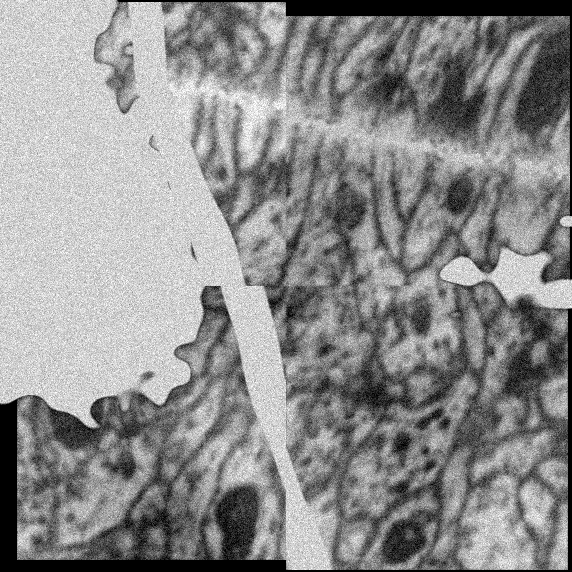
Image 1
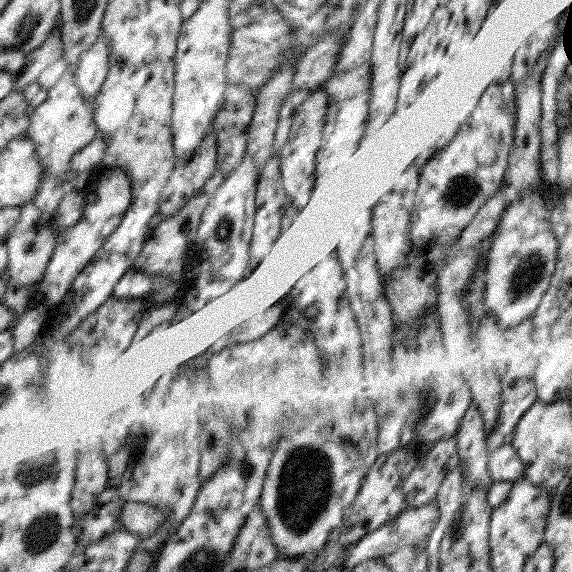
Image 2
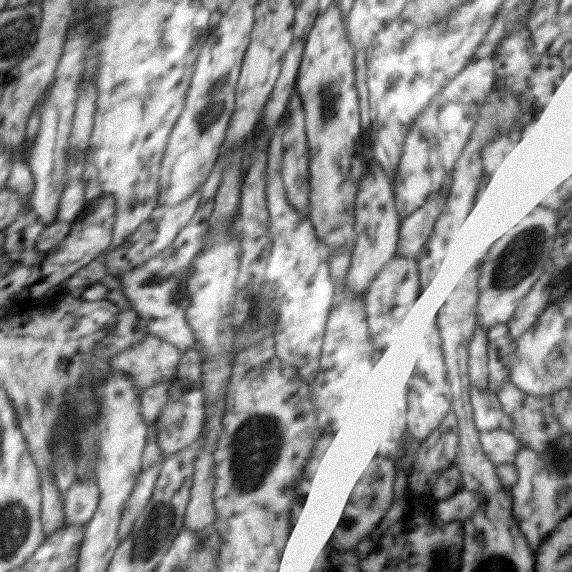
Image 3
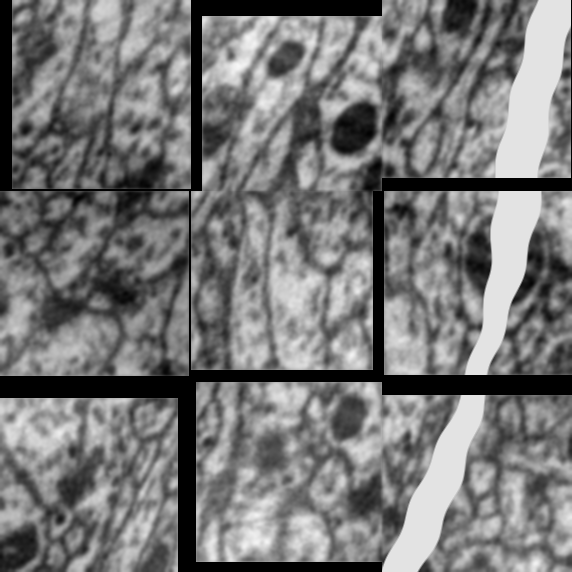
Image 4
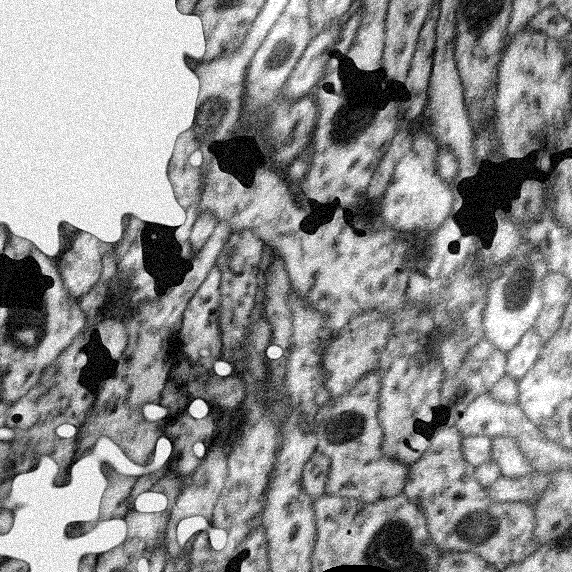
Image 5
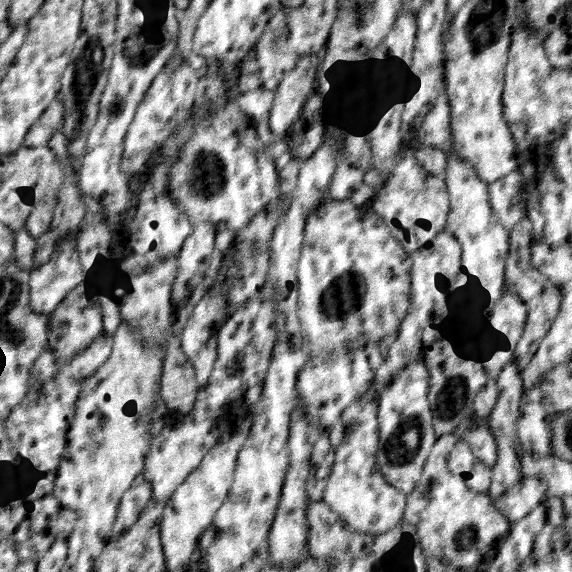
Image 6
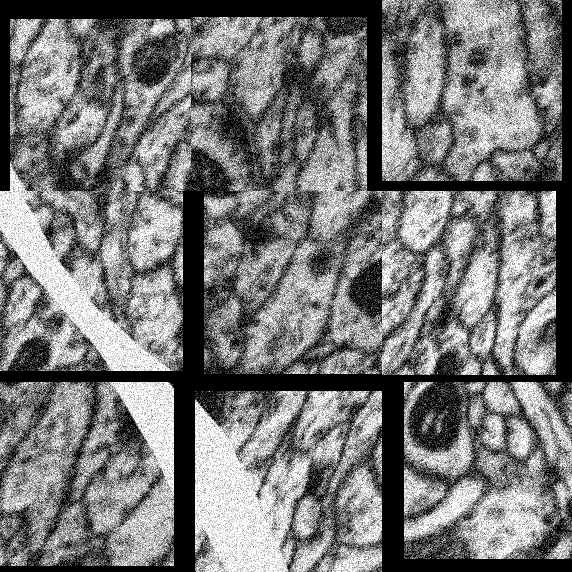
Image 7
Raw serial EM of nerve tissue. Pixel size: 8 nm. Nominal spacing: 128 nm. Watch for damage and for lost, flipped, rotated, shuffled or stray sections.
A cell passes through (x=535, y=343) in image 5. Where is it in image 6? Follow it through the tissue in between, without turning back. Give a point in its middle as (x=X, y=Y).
(x=507, y=470)

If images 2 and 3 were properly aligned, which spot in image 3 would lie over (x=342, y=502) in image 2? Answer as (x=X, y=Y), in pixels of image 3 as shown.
(x=296, y=465)

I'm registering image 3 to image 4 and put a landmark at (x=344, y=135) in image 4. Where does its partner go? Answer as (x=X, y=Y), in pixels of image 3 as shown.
(x=319, y=110)

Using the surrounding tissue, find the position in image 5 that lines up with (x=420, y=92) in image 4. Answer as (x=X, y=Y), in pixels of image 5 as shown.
(x=443, y=88)

